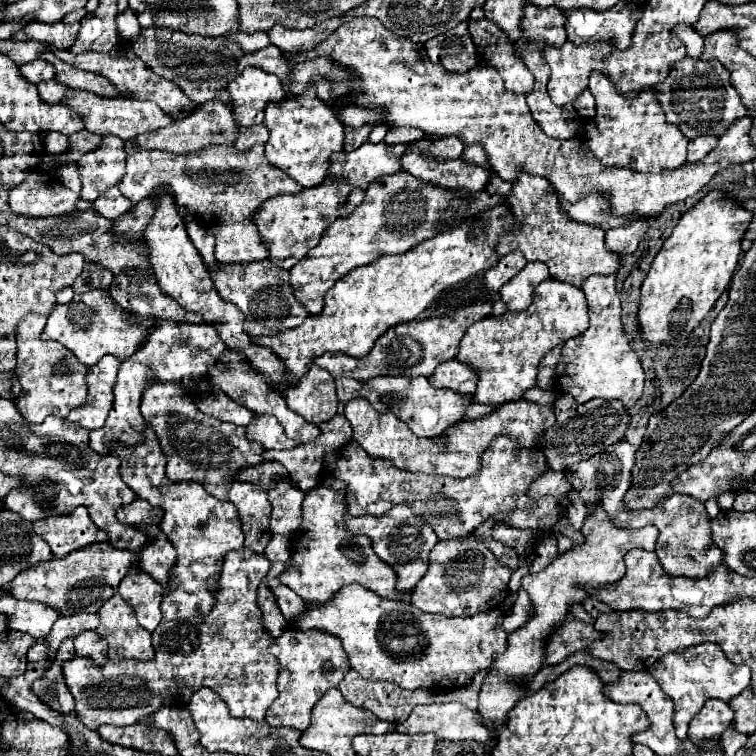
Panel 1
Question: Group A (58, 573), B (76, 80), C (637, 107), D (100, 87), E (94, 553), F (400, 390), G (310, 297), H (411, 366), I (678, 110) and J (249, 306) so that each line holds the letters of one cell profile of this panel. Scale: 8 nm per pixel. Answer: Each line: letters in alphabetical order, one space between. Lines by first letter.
A E
B D
C
F
G
H
I
J

